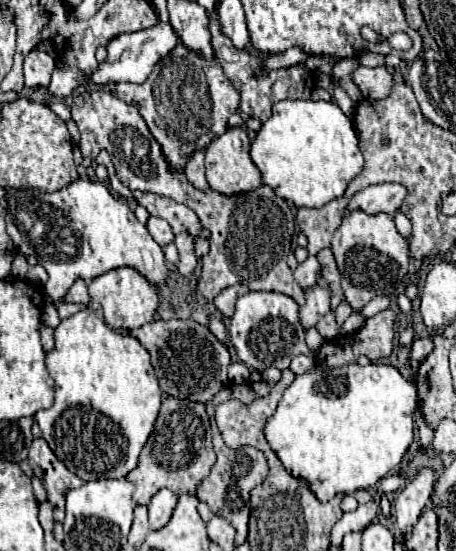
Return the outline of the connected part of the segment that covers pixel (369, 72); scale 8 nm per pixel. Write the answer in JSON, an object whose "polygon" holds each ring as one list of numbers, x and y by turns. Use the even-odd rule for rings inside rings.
{"polygon":[[360,66,354,72,354,82,360,88,362,96,368,98,368,100,382,100,382,98,386,98,390,94,392,86,394,86,392,74,384,66,378,66,378,68]]}

